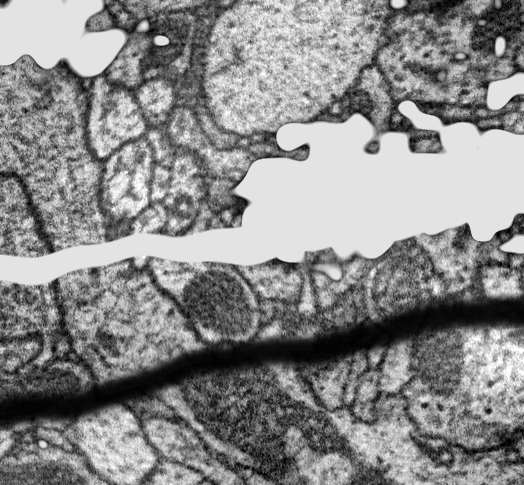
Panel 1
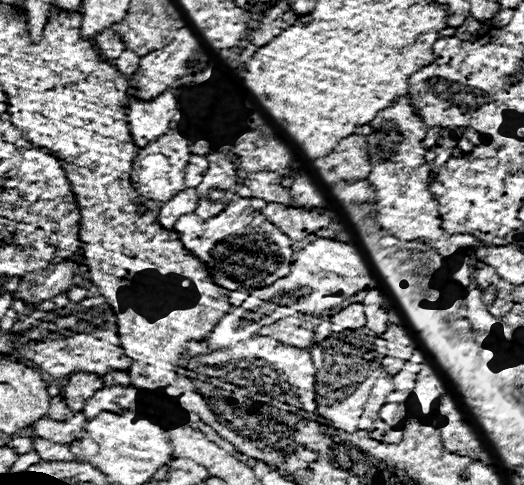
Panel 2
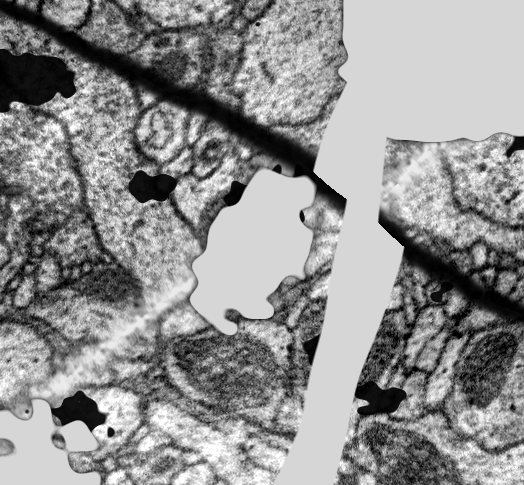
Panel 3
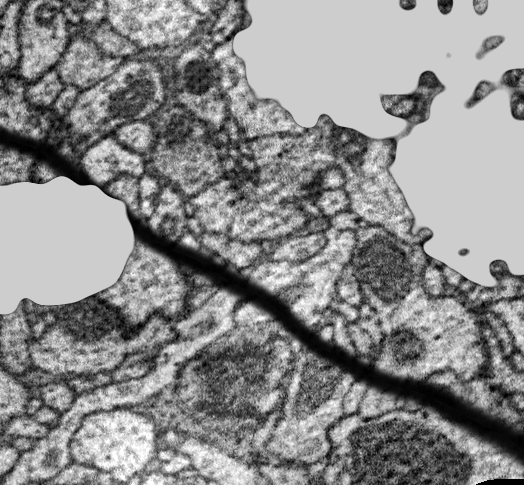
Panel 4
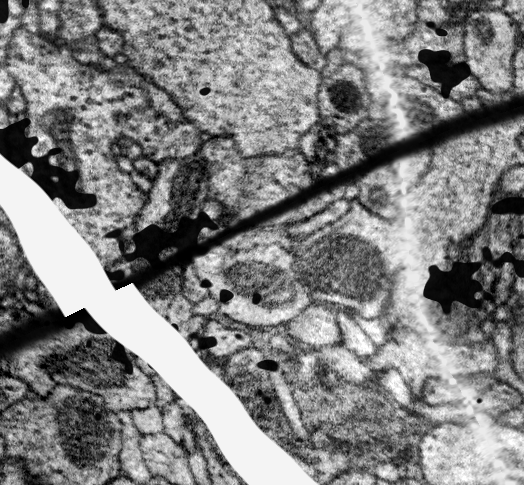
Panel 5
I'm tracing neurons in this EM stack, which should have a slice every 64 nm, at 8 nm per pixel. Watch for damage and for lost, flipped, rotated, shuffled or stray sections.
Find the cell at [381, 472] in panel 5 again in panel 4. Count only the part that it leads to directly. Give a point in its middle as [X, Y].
[177, 462]

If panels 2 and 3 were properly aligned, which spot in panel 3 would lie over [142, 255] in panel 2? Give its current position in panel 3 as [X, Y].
[144, 221]

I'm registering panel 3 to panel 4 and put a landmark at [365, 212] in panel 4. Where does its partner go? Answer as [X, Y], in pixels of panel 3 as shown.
[415, 219]

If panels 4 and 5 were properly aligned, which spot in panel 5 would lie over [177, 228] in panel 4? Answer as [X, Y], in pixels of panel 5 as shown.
[367, 198]

